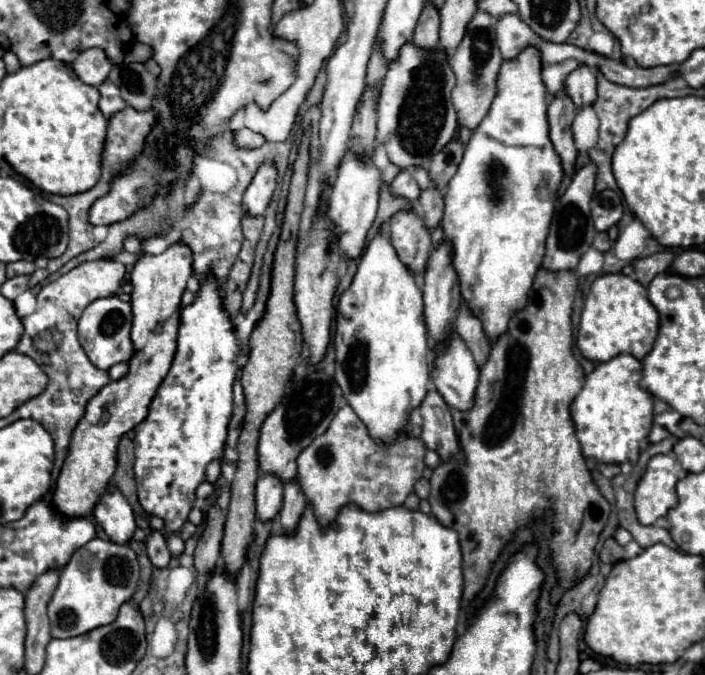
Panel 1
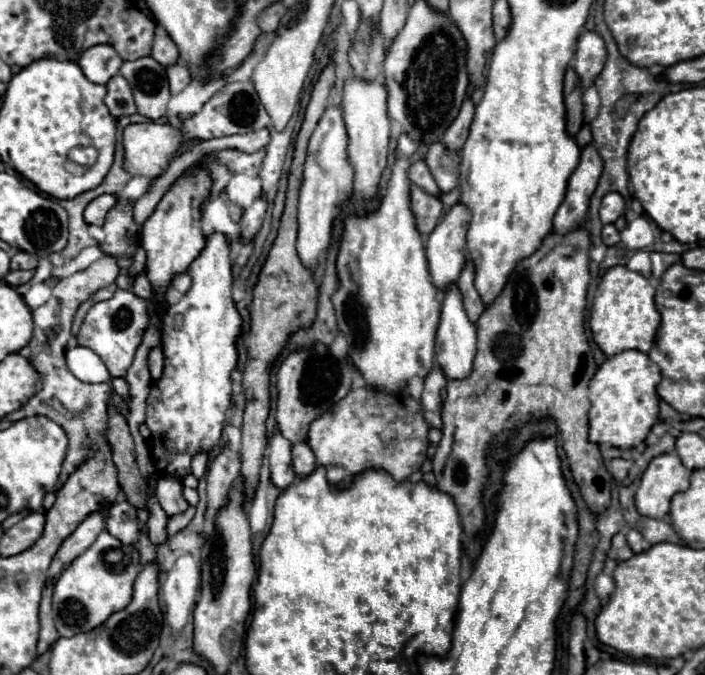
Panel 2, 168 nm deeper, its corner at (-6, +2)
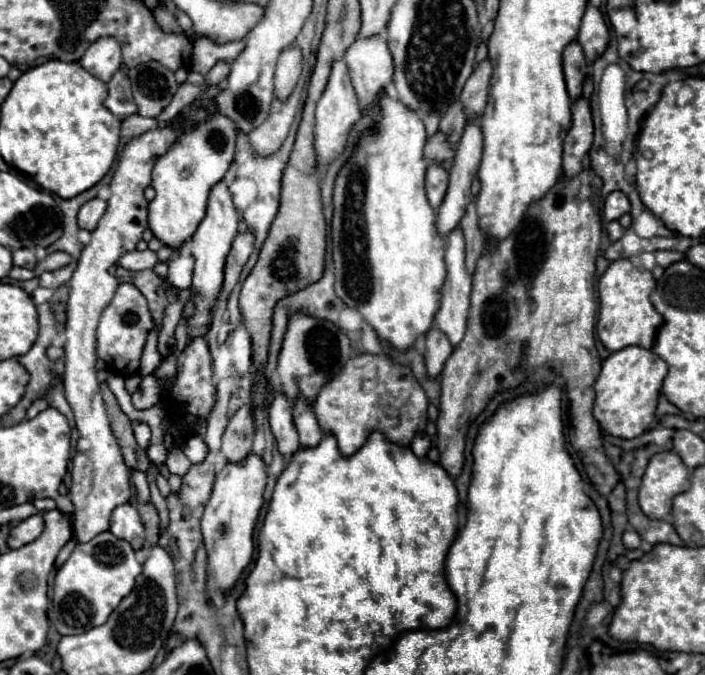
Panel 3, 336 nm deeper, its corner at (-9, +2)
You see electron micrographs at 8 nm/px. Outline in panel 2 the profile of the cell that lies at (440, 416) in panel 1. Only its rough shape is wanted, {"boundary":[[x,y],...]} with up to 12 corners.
{"boundary":[[438,367],[424,379],[424,417],[442,429],[448,379]]}

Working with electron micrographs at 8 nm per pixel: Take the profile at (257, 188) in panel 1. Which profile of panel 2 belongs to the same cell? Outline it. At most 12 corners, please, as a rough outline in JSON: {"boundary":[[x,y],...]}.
{"boundary":[[260,193],[244,209],[240,239],[250,241],[262,227],[268,201]]}

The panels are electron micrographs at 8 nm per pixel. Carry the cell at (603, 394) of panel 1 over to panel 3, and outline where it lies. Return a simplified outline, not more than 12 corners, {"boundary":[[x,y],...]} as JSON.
{"boundary":[[651,349],[603,361],[593,415],[621,439],[645,433],[665,373]]}

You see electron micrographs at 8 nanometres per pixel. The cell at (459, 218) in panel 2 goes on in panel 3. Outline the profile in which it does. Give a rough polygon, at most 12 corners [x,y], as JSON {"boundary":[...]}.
{"boundary":[[467,121],[457,143],[447,195],[437,209],[437,229],[459,225],[473,197],[483,133]]}

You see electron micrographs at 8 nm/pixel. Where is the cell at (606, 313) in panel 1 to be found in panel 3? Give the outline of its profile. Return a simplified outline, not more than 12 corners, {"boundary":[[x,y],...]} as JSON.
{"boundary":[[629,259],[599,279],[597,335],[651,349],[663,317],[655,279]]}

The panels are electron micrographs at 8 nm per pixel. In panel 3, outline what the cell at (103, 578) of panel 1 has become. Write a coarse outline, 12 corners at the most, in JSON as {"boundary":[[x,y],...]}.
{"boundary":[[111,531],[55,573],[61,635],[103,625],[141,565]]}

